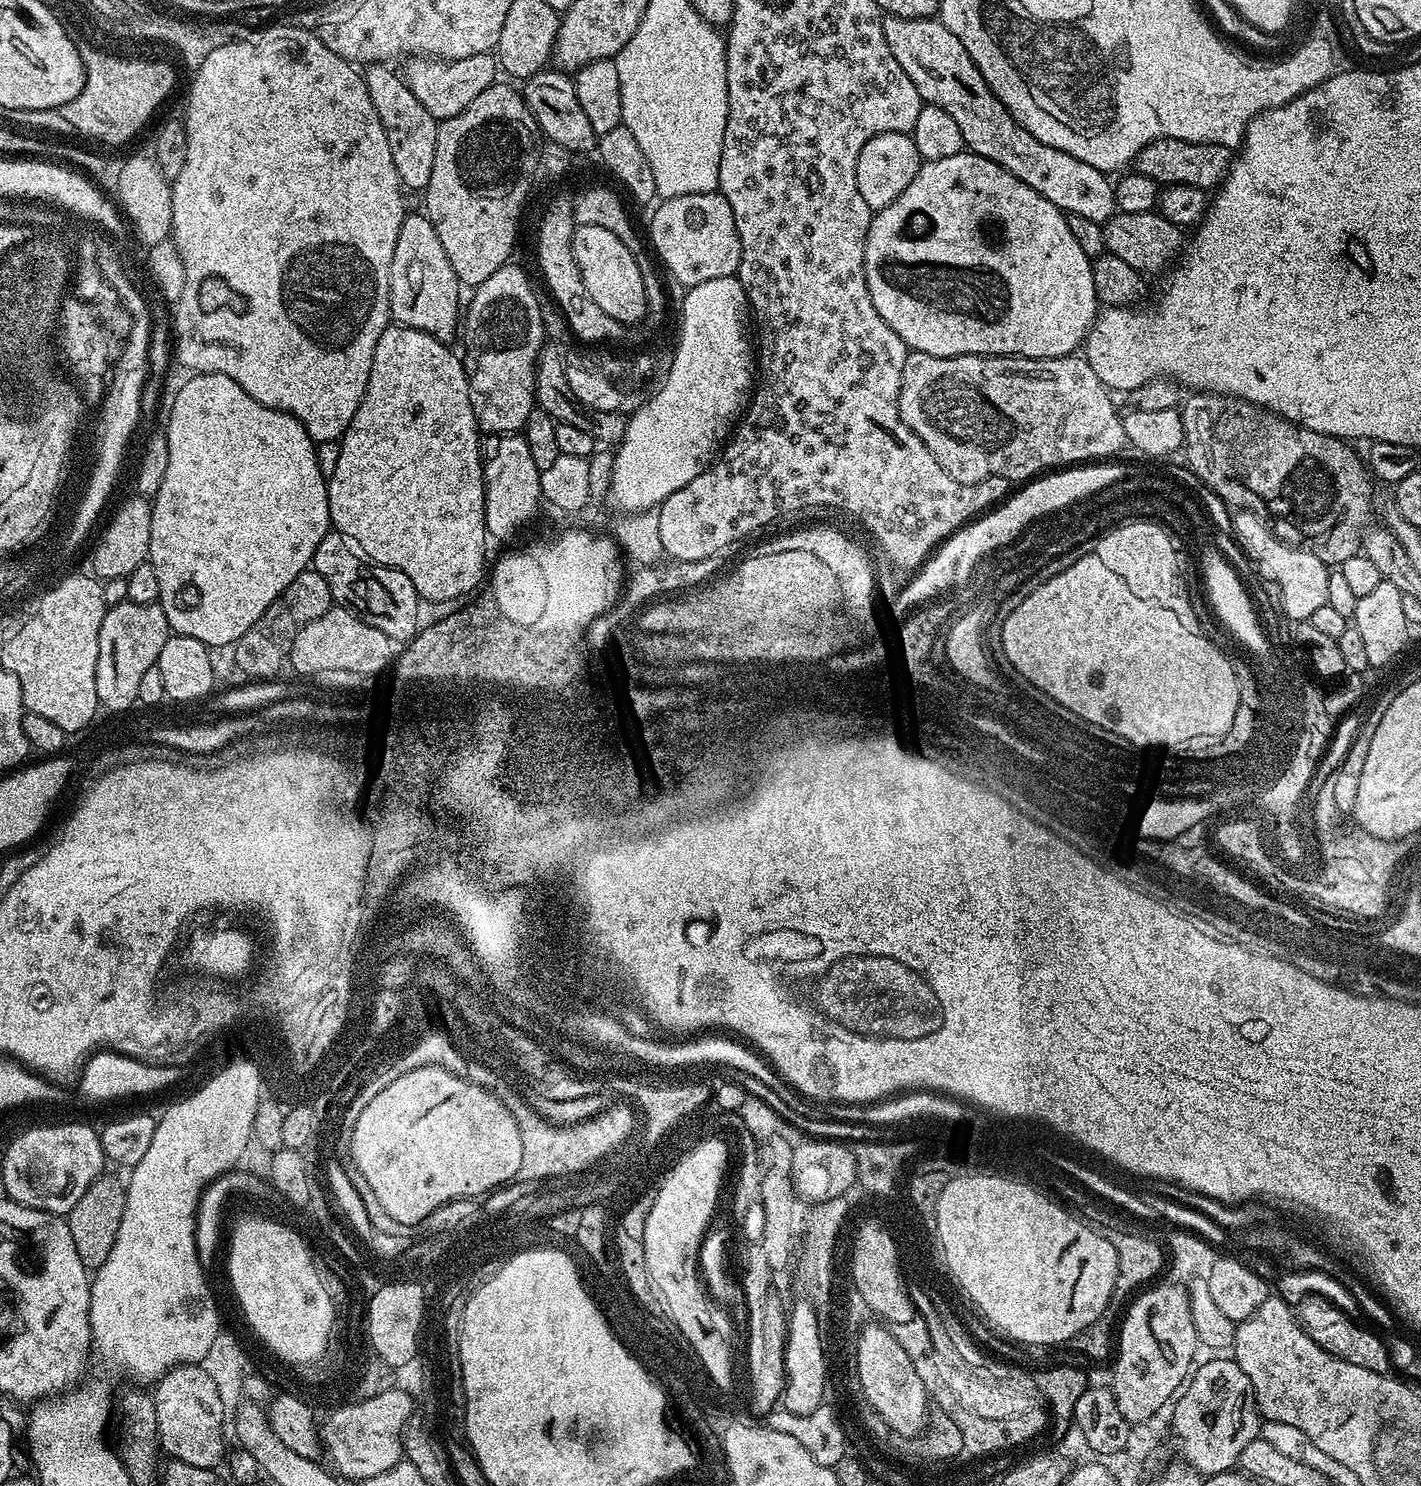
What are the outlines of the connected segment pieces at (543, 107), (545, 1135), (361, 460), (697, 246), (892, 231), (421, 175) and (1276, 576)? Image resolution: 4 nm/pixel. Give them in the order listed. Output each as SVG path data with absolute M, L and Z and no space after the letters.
M545 70L534 74L529 80L523 81L522 95L530 114L536 120L539 135L553 140L563 151L588 154L598 144L598 137L594 126L586 119L582 105L578 103L578 90L574 90L574 79L563 70Z
M428 1039L424 1044L419 1045L414 1052L409 1053L408 1057L399 1061L390 1070L384 1070L378 1074L369 1084L368 1088L363 1089L360 1097L357 1097L352 1109L348 1112L346 1126L349 1130L355 1129L358 1122L358 1114L366 1110L366 1102L370 1098L382 1094L390 1082L395 1082L397 1078L402 1078L402 1074L410 1074L410 1070L415 1068L425 1068L426 1066L438 1066L446 1069L450 1074L462 1078L479 1088L485 1088L488 1092L496 1093L496 1097L506 1106L506 1110L512 1112L514 1122L518 1122L518 1134L522 1134L522 1166L519 1173L527 1177L556 1175L557 1172L576 1172L576 1168L584 1168L584 1164L592 1164L596 1156L604 1156L608 1148L616 1148L620 1140L631 1140L632 1131L636 1127L636 1113L627 1103L616 1104L605 1107L603 1112L590 1120L583 1120L577 1124L551 1124L547 1118L541 1116L531 1103L520 1097L520 1092L516 1088L511 1088L498 1073L492 1068L487 1068L484 1062L475 1062L466 1057L459 1057L448 1048L448 1044L440 1039Z
M390 326L378 338L378 346L374 346L374 362L370 366L370 382L366 386L364 401L358 406L350 426L340 437L340 453L338 466L334 466L334 474L327 477L328 482L328 519L331 527L342 534L350 534L370 554L374 562L387 568L397 568L414 582L416 593L421 600L435 602L451 602L467 592L475 593L476 586L486 574L486 561L483 546L486 541L484 530L484 457L482 455L482 433L474 418L474 406L470 402L468 375L464 373L464 362L448 349L443 340L435 340L422 330L414 330L403 326Z
M719 191L661 199L652 210L652 225L647 236L651 251L658 260L660 255L659 263L664 263L669 274L684 284L685 289L710 282L710 278L726 278L739 273L740 235L734 226L734 210L730 210L730 202L726 202Z
M967 150L954 154L950 158L923 161L918 174L914 174L914 182L910 182L910 186L906 186L906 190L902 190L902 194L898 194L898 198L894 198L894 202L890 202L890 206L879 209L873 215L870 222L870 230L866 234L864 273L866 274L866 286L870 290L870 302L874 302L874 310L878 310L878 314L882 314L882 322L886 322L886 326L890 326L890 330L894 330L894 334L898 334L898 338L902 338L902 342L906 342L909 350L921 352L922 354L934 354L935 356L1025 356L1026 358L1070 356L1083 345L1088 331L1095 324L1098 315L1098 301L1096 291L1094 290L1092 260L1082 250L1082 246L1078 246L1078 238L1074 236L1074 230L1070 230L1068 216L1065 212L1058 206L1054 206L1054 202L1042 198L1042 194L1038 194L1038 190L1030 190L1030 186L1026 186L1026 182L1022 182L1018 178L1014 178L1014 174L1002 170L1002 166L998 166L981 156L975 156L973 152Z
M384 62L370 64L363 69L362 75L370 94L370 102L374 102L378 118L382 118L382 130L386 130L386 142L390 142L390 158L394 158L394 170L398 170L401 185L408 190L423 190L430 182L430 170L434 166L438 122L430 114L430 110L426 110L426 106L422 106L418 98L414 98L403 75L392 68L395 67Z
M1236 510L1231 513L1232 532L1240 543L1242 551L1248 555L1256 572L1280 595L1280 608L1289 616L1289 621L1311 620L1318 606L1328 603L1326 586L1328 585L1329 565L1322 562L1313 552L1307 552L1295 544L1280 539L1266 523L1265 517L1256 512Z

